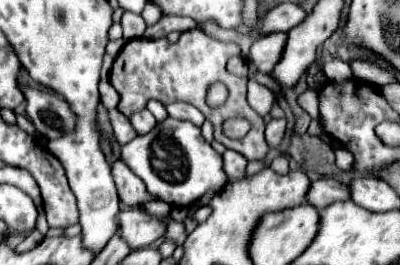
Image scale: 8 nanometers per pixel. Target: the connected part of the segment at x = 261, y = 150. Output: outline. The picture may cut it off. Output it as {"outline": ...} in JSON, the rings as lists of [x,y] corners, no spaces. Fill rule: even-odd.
{"outline":[[[194,28],[188,32],[182,32],[178,42],[168,42],[166,38],[160,40],[146,40],[146,38],[134,38],[124,44],[122,52],[116,56],[112,72],[110,72],[110,84],[120,94],[118,110],[124,116],[130,116],[132,112],[138,112],[144,108],[144,104],[150,98],[158,98],[164,106],[172,102],[188,102],[196,106],[206,120],[214,124],[214,138],[222,142],[226,148],[240,152],[246,160],[264,160],[270,152],[270,144],[266,144],[264,132],[264,120],[248,106],[246,102],[246,78],[234,76],[226,70],[226,60],[234,54],[240,54],[240,46],[236,42],[220,42],[210,36],[206,36],[202,30]],[[214,80],[222,80],[228,86],[228,100],[222,108],[208,108],[206,106],[206,88]],[[228,118],[246,118],[250,122],[250,130],[244,138],[232,140],[224,136],[222,124]]]}

